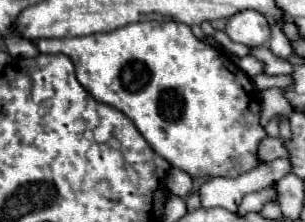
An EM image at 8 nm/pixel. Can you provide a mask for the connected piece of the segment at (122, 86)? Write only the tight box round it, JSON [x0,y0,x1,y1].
[37,20,267,178]

